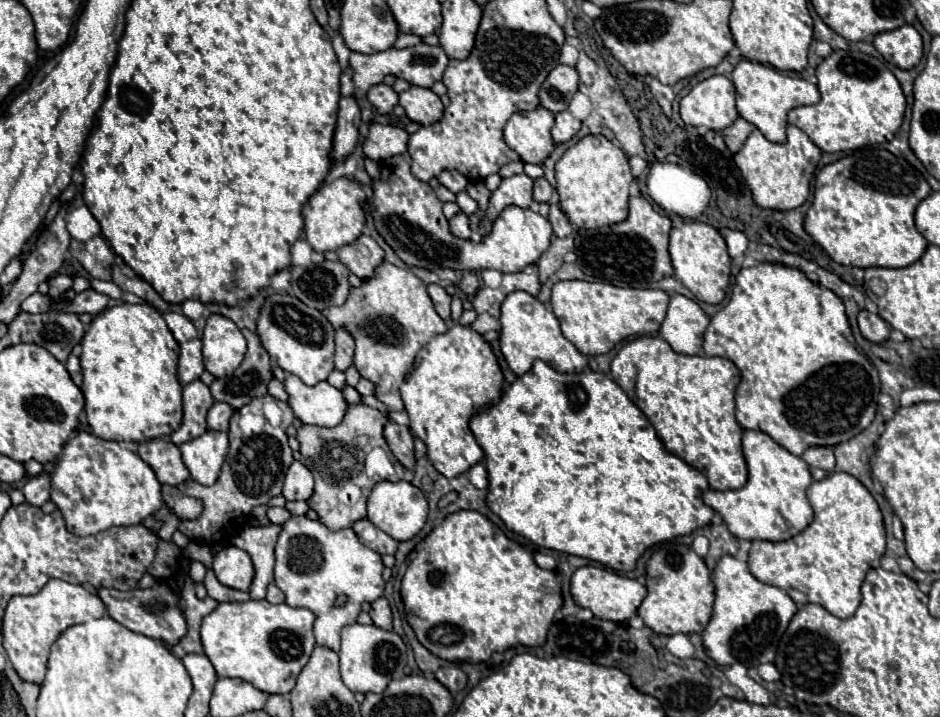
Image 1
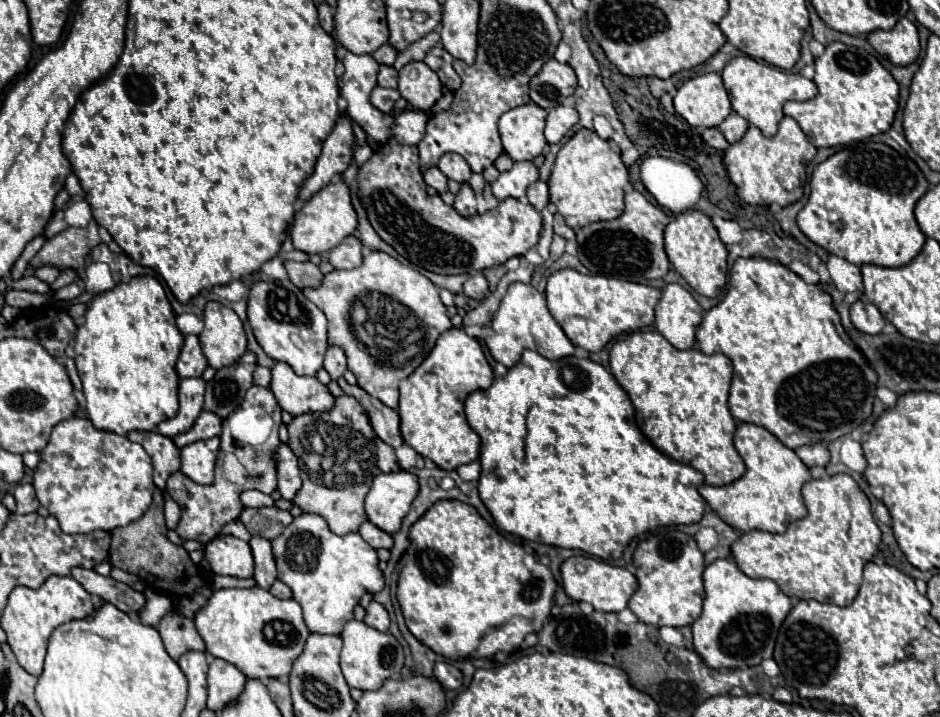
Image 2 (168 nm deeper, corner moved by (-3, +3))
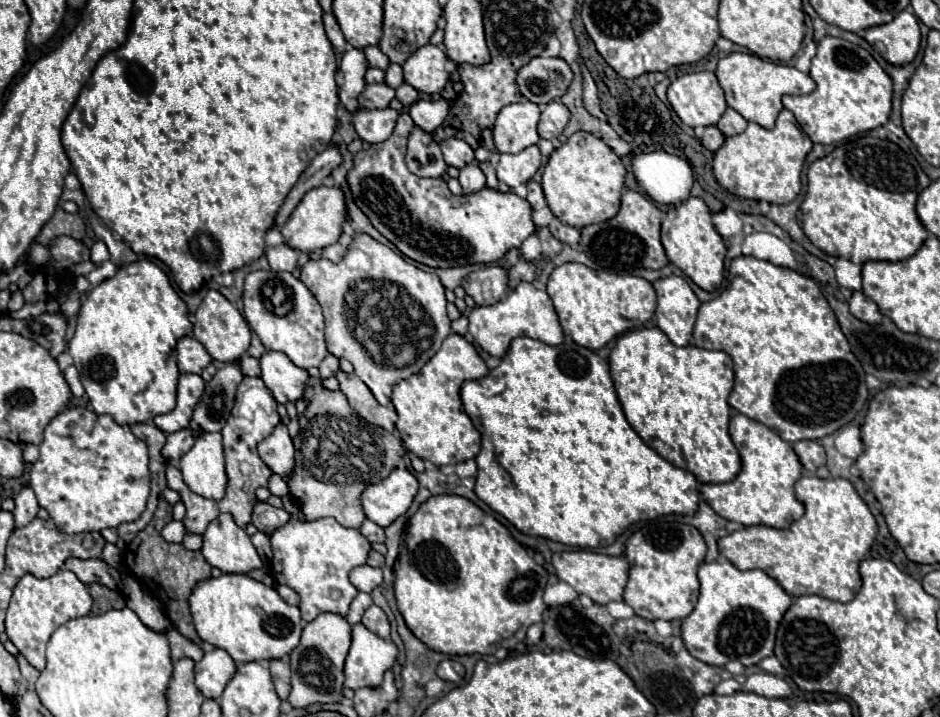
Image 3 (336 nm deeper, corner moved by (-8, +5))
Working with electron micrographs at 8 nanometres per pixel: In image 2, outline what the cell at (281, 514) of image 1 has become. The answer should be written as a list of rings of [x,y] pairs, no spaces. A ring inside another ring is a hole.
[[[276,506],[270,508],[244,508],[240,514],[240,520],[248,528],[252,536],[262,536],[268,540],[274,540],[282,530],[292,522],[290,512],[280,510]]]

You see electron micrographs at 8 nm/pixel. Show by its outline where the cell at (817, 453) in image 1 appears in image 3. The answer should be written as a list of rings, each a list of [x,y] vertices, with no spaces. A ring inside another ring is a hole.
[[[813,440],[795,442],[793,450],[797,452],[797,456],[807,472],[815,472],[819,466],[825,466],[825,450],[819,442],[813,442]]]

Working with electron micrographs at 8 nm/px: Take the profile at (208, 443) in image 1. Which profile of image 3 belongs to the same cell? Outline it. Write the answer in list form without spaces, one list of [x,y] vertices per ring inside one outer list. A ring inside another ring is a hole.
[[[203,434],[179,460],[185,484],[199,496],[219,500],[225,494],[225,460],[221,434]]]

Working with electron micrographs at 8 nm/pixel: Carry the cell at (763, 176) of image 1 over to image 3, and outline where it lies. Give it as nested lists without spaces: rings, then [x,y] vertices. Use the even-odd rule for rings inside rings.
[[[781,110],[773,130],[749,122],[743,134],[727,138],[723,148],[715,152],[713,174],[717,182],[735,196],[771,204],[789,204],[801,190],[801,170],[811,148],[813,142],[799,128],[795,116],[789,110]]]

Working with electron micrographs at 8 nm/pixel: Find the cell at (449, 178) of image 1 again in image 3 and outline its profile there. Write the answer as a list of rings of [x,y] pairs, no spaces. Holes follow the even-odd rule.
[[[445,140],[441,144],[441,150],[443,150],[443,158],[445,158],[445,162],[449,166],[463,168],[463,166],[475,162],[473,148],[463,140]]]

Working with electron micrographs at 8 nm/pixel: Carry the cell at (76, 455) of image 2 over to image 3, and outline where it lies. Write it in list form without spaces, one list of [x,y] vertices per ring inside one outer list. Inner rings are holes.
[[[67,408],[45,428],[45,438],[39,444],[39,450],[41,456],[31,468],[31,486],[39,506],[49,512],[51,520],[61,532],[77,534],[117,528],[119,524],[133,522],[143,514],[151,492],[147,444],[135,438],[127,426],[115,424],[111,416],[99,416],[85,408]]]

